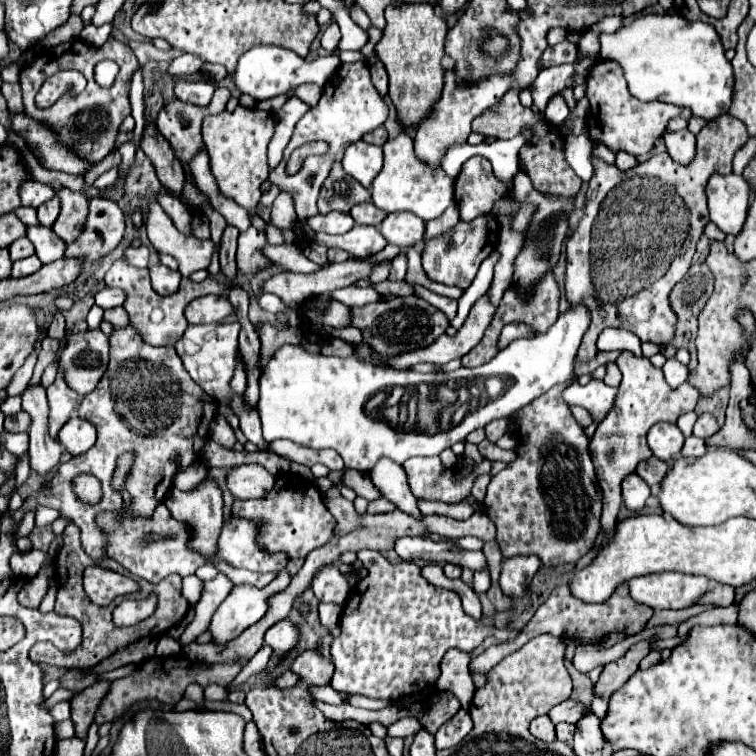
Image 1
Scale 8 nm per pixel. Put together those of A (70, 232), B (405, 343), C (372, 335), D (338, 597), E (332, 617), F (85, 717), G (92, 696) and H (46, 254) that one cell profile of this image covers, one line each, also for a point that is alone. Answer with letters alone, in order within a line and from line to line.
A
B C
D
E
F G
H

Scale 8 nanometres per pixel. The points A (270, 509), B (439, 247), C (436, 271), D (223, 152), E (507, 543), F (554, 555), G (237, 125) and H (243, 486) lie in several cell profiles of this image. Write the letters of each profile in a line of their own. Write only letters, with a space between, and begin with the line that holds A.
A
B C
D G
E F
H

